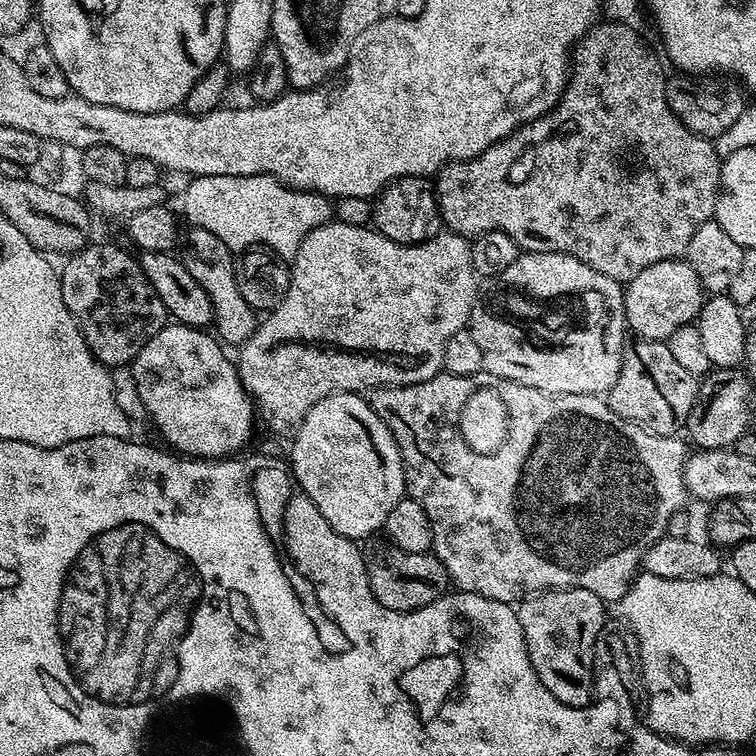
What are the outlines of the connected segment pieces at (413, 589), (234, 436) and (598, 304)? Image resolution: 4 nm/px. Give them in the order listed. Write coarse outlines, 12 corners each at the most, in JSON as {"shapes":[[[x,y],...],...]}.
{"shapes":[[[363,545],[374,598],[412,612],[449,591],[431,551]],[[165,324],[130,367],[150,424],[237,455],[254,405],[221,341]],[[524,252],[479,285],[485,369],[606,394],[626,343],[621,281]]]}

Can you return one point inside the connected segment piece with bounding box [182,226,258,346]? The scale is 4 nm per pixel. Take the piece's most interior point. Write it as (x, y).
(209, 261)

